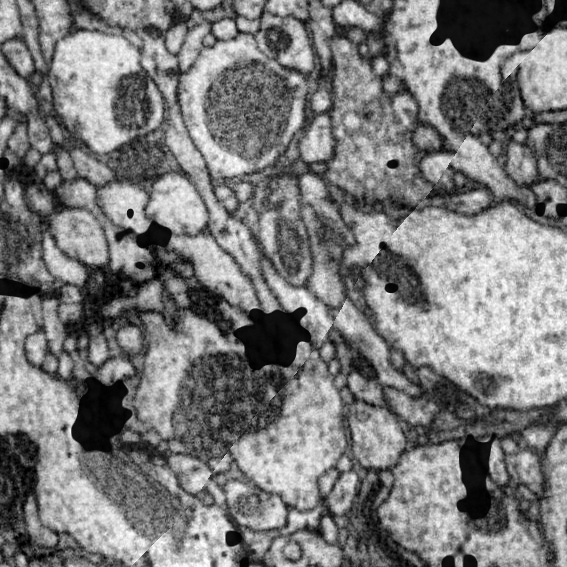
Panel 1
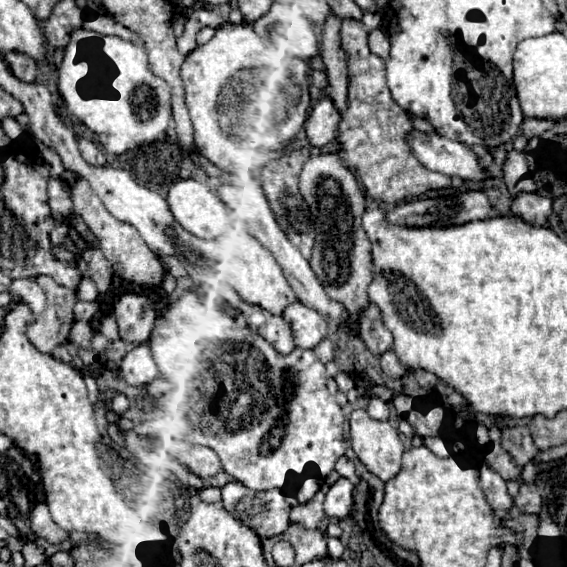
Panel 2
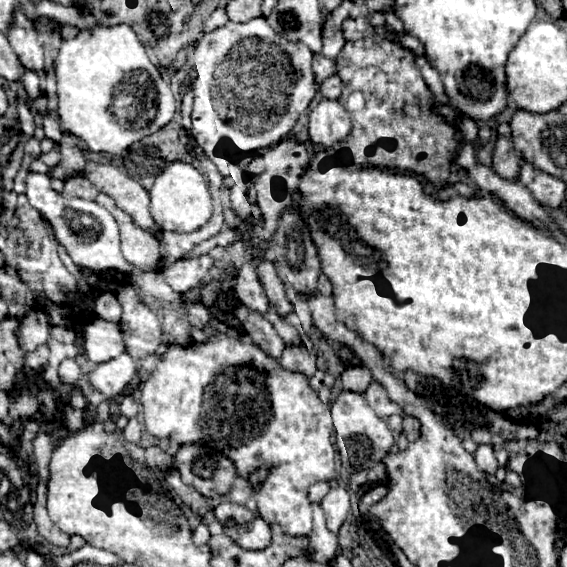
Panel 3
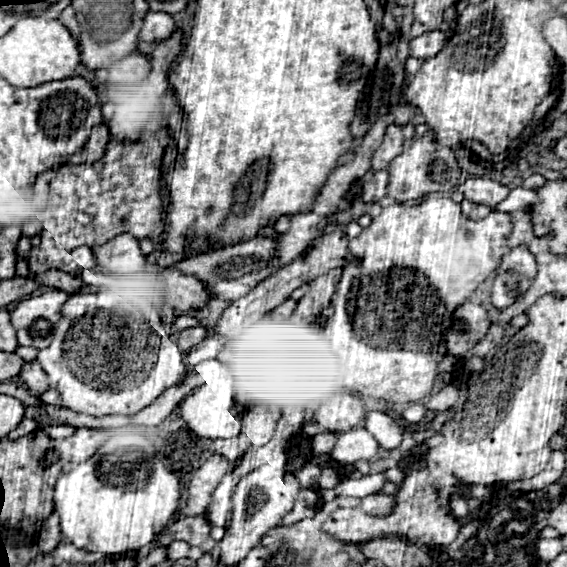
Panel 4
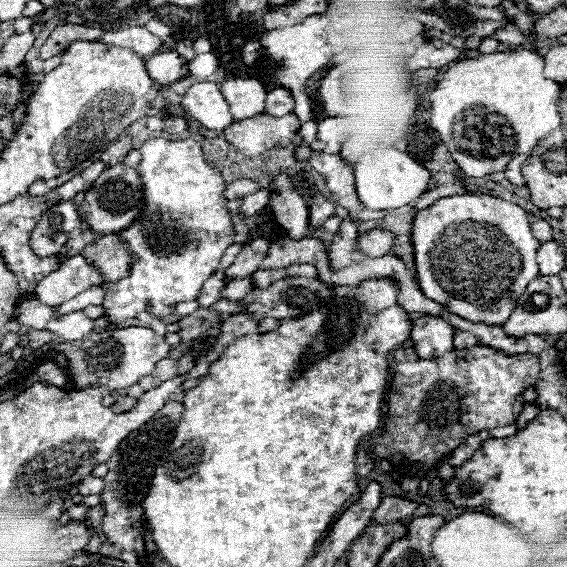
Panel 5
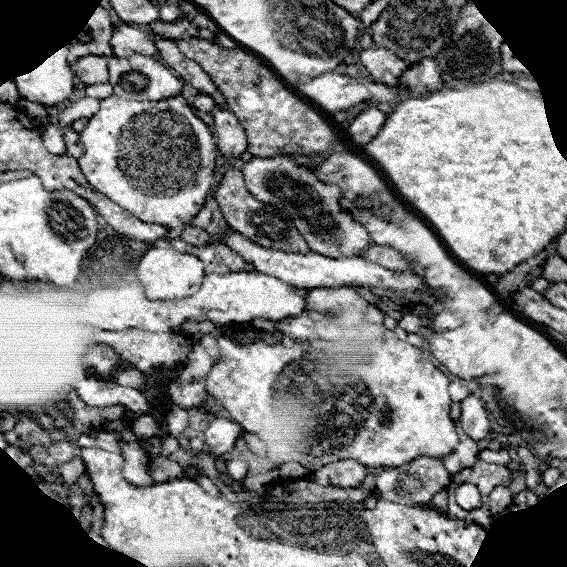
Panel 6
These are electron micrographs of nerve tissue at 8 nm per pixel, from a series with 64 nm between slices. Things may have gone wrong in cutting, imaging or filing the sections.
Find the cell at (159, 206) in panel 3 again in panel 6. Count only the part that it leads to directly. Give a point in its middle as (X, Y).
(165, 274)

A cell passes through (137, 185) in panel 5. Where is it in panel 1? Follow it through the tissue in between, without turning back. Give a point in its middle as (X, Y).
(194, 476)

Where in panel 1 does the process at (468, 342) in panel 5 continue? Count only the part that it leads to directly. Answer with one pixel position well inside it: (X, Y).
(322, 102)

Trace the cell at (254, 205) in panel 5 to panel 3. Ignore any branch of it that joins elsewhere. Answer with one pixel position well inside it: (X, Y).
(89, 233)

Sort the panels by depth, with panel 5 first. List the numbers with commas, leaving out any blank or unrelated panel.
5, 3, 4, 1, 6, 2

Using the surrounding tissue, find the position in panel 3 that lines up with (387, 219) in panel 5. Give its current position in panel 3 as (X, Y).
(219, 192)

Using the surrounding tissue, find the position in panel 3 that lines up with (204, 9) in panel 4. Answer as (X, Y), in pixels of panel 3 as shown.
(555, 244)

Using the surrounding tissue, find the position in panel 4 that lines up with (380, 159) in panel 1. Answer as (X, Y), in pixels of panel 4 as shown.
(128, 194)

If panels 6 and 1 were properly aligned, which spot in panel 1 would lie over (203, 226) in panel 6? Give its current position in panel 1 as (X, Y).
(236, 195)

